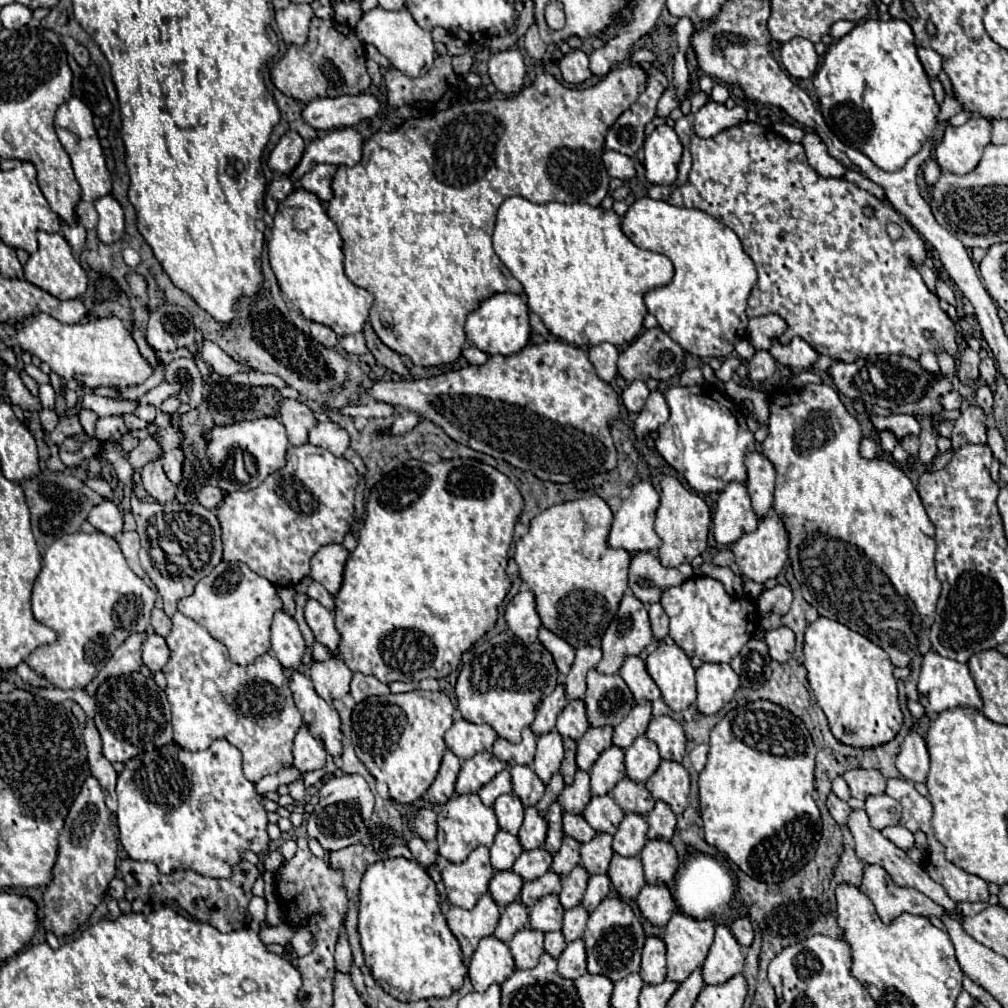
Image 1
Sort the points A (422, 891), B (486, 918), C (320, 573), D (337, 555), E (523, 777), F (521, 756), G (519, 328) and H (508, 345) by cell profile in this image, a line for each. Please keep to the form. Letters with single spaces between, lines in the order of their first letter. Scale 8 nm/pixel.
A
B
C D
E
F
G H

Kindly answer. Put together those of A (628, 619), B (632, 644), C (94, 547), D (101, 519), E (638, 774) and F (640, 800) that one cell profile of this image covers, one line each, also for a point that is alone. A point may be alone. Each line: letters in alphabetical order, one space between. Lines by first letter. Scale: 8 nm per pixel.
A B
C
D
E
F

